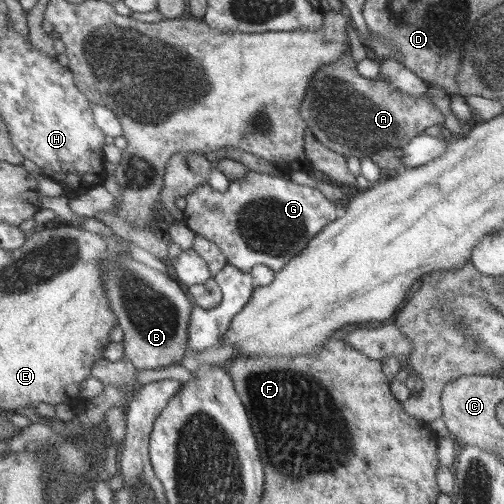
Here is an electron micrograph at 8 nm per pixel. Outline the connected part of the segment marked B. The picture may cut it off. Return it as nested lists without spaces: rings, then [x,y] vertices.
[[[127,254],[100,260],[100,269],[112,312],[115,312],[124,331],[124,356],[140,371],[182,364],[188,354],[190,300],[180,288],[180,283]]]

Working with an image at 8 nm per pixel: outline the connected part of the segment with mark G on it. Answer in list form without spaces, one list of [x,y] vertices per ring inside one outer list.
[[[249,171],[246,178],[230,182],[225,192],[220,192],[208,182],[200,184],[186,196],[186,207],[179,213],[182,222],[195,234],[216,243],[227,258],[227,264],[235,265],[244,272],[251,272],[256,264],[266,264],[275,273],[287,266],[292,258],[302,252],[307,244],[338,219],[338,204],[330,201],[320,190],[310,186],[296,184],[285,176],[270,176],[267,173]]]

